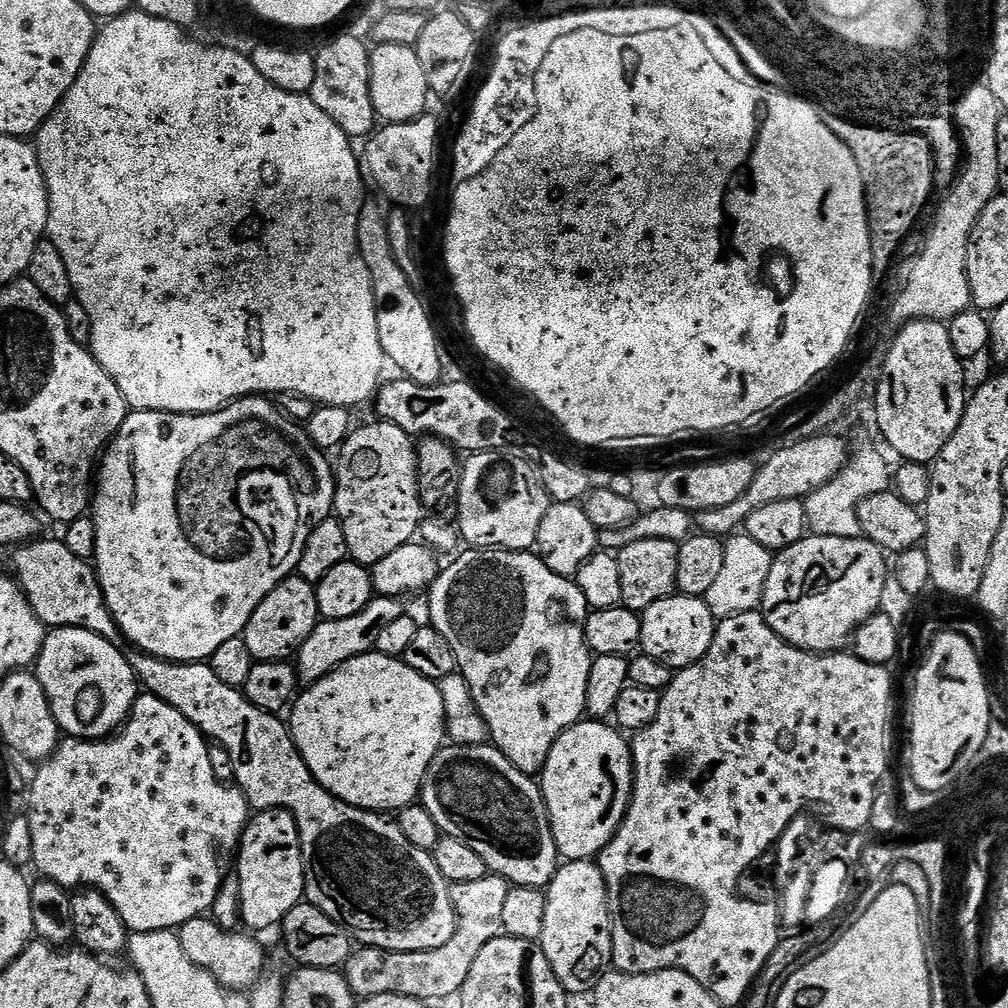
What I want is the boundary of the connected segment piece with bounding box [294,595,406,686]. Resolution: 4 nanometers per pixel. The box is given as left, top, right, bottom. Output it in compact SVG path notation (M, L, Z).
M377 595L361 612L354 614L354 618L321 619L310 634L310 638L302 642L299 652L294 657L299 679L308 686L316 684L322 678L326 678L326 674L342 666L342 662L350 662L350 658L358 658L373 651L378 638L382 638L386 626L406 615L404 604L403 599Z

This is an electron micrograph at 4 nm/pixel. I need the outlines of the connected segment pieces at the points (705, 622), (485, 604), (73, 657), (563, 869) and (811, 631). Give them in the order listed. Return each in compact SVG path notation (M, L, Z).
M673 594L654 602L654 606L650 606L640 616L640 621L640 652L679 670L696 664L708 653L710 642L714 642L718 617L710 610L707 599Z
M482 548L461 551L456 558L449 568L447 565L437 576L427 595L431 627L436 628L438 634L446 638L446 642L450 642L459 675L464 676L470 686L470 694L486 722L491 743L502 754L506 754L506 758L510 758L510 762L514 762L514 766L518 766L522 774L539 777L546 766L546 758L550 758L550 750L554 750L554 742L558 742L558 738L567 728L573 728L580 723L586 712L586 686L590 682L590 670L594 659L584 637L584 622L588 619L590 611L588 603L575 579L554 574L554 570L550 570L550 566L546 566L546 562L542 562L535 551L507 552L501 548Z
M53 628L45 635L44 645L40 657L36 659L34 671L42 682L42 690L46 690L50 710L65 737L78 740L103 740L113 735L132 713L138 695L136 672L132 669L129 657L123 656L116 647L113 641L85 628Z
M592 860L561 863L546 889L546 922L538 943L568 993L591 993L612 968L612 918L608 887L599 863Z
M805 535L805 537L773 557L766 580L760 613L767 625L780 638L798 649L825 655L843 651L855 635L856 628L880 610L884 588L890 580L887 555L873 540L863 536L835 538L834 535Z

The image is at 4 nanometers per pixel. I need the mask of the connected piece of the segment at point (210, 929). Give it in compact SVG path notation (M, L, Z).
M211 918L191 920L178 930L182 950L186 950L190 962L207 970L226 990L247 993L265 975L264 948L258 941L251 940L248 936L239 936L240 934L236 930L218 927Z

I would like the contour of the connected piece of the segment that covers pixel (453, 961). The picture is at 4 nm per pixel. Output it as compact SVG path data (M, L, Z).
M495 874L478 878L478 882L462 882L451 885L452 900L458 905L458 919L454 938L450 938L450 942L446 942L446 946L438 946L434 950L425 952L395 952L381 948L357 947L348 957L348 963L342 968L342 974L348 980L353 997L367 998L378 994L402 994L403 996L413 996L416 1000L423 1002L448 1000L451 996L453 999L466 982L466 978L470 974L470 966L474 966L474 958L478 958L482 946L486 946L486 942L501 935L504 926L502 910L506 907L506 894L509 887L510 885L504 877Z

